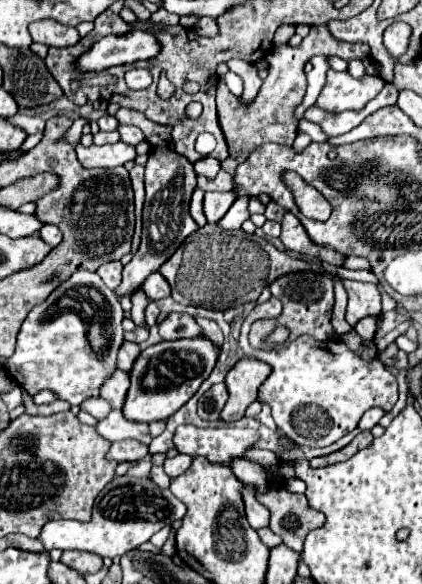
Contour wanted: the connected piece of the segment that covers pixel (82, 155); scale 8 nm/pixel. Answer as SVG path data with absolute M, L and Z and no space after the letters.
M80 117L77 120L72 123L70 131L66 131L66 141L76 149L78 159L80 159L80 163L86 169L94 169L94 167L108 169L108 167L118 167L118 165L124 165L126 161L134 161L136 159L134 147L126 145L122 141L118 141L114 145L102 145L102 147L98 147L98 145L84 147L80 143L80 137L83 126L89 122L84 117Z

